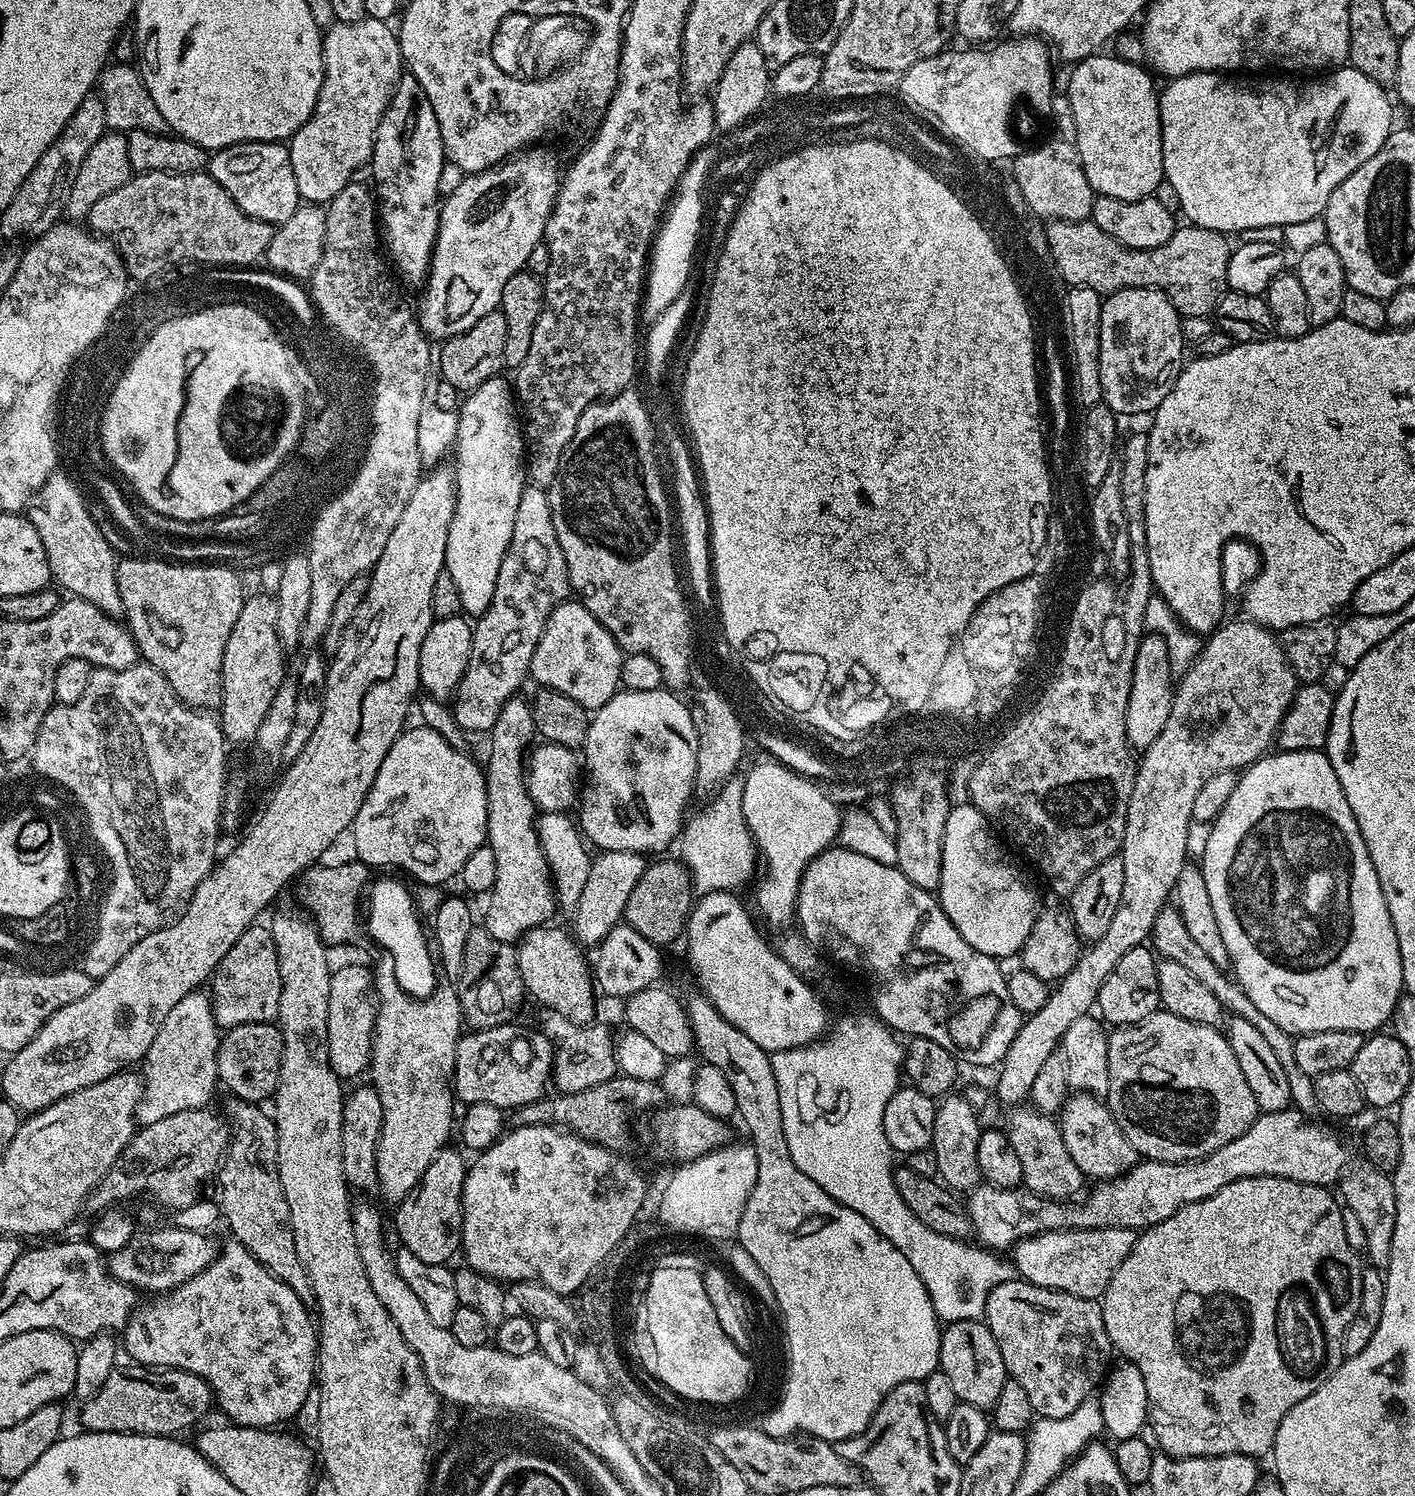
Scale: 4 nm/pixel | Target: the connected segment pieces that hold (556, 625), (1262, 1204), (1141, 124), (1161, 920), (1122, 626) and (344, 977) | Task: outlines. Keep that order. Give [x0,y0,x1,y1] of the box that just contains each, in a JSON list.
[[531,598,625,710],[1100,1176,1364,1458],[1066,55,1165,200],[1150,907,1317,1113],[966,435,1154,898],[328,964,377,1076]]

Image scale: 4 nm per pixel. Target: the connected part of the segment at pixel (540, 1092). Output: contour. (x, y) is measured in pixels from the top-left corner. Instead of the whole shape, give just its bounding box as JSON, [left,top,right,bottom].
[452,1023,556,1110]

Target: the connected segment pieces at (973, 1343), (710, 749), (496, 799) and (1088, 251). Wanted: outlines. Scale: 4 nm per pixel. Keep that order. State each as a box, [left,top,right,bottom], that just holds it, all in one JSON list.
[[939,1319,1009,1410],[690,686,746,794],[482,694,558,944],[1047,219,1232,316]]

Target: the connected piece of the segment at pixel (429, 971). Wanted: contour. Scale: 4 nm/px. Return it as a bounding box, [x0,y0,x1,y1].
[368,878,438,999]

